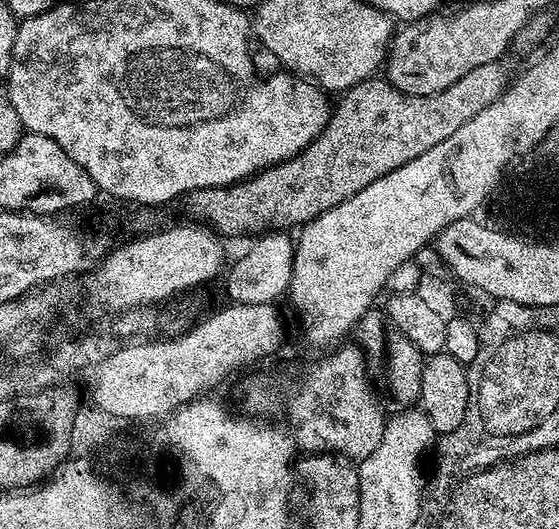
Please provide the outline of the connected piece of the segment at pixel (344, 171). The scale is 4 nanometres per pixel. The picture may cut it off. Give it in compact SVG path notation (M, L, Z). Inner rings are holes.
M506 59L485 62L485 66L469 70L469 74L453 82L453 86L424 96L404 94L383 78L363 80L338 97L339 104L337 100L332 107L331 119L323 127L323 133L292 160L270 165L256 171L254 176L238 180L236 184L226 184L224 188L198 188L195 192L186 193L187 212L191 215L188 217L192 221L202 222L223 238L247 236L250 232L263 234L268 230L291 230L294 224L310 224L325 214L325 210L353 198L357 190L365 190L365 186L377 182L377 178L397 170L397 166L405 166L405 162L413 162L413 158L425 154L425 150L437 146L437 142L445 142L445 138L449 138L449 134L454 134L460 126L465 126L469 118L476 117L481 110L497 102L513 80L507 63Z

